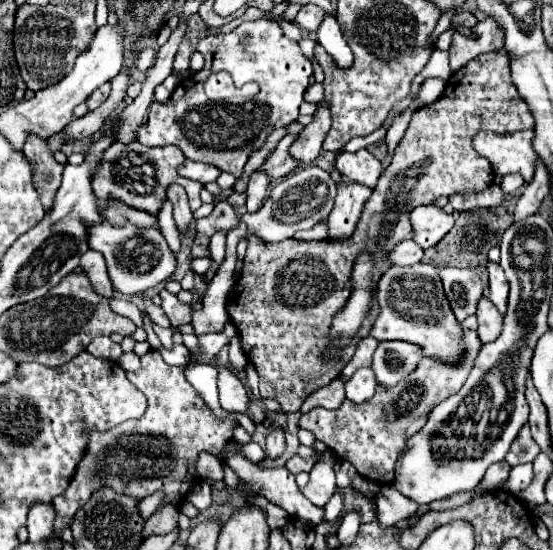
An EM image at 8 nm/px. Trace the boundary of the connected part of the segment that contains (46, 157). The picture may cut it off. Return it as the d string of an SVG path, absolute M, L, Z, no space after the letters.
M38 136L28 138L28 142L24 144L24 156L32 164L36 190L40 192L44 212L50 212L54 194L60 188L64 166L60 166L48 152L48 140L42 140Z

